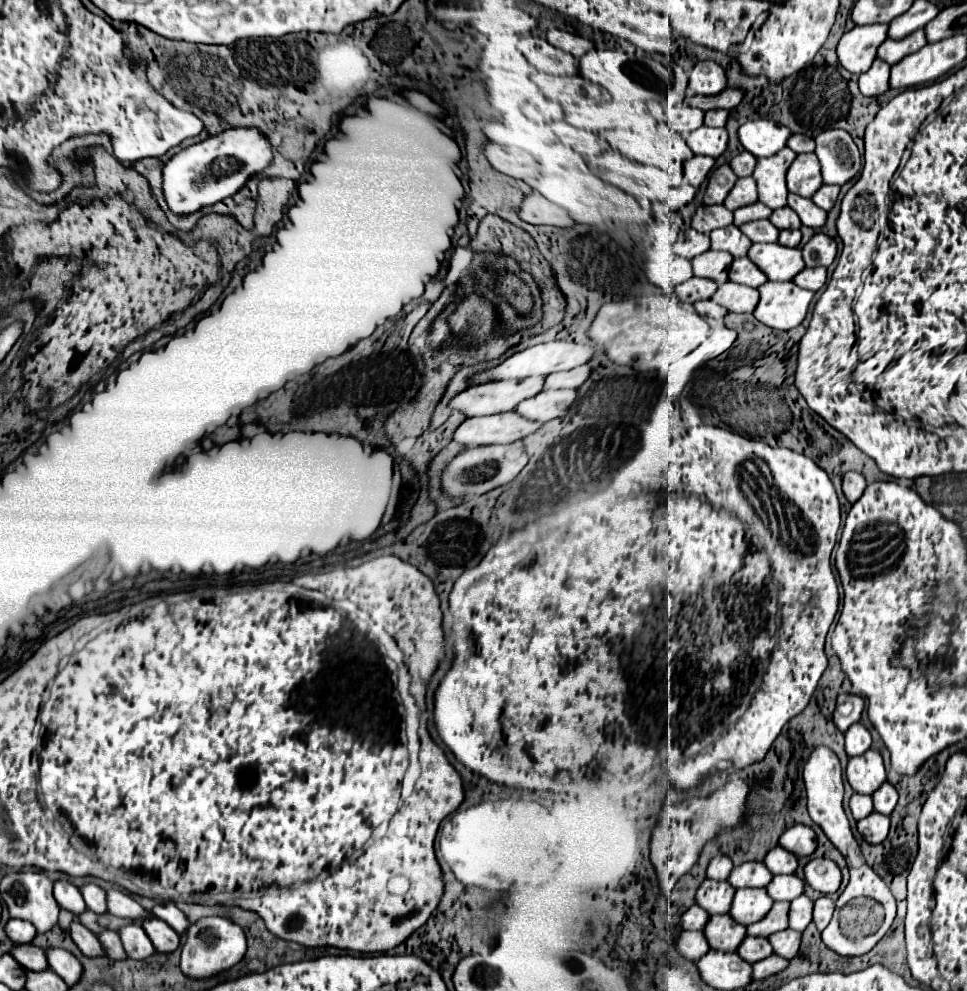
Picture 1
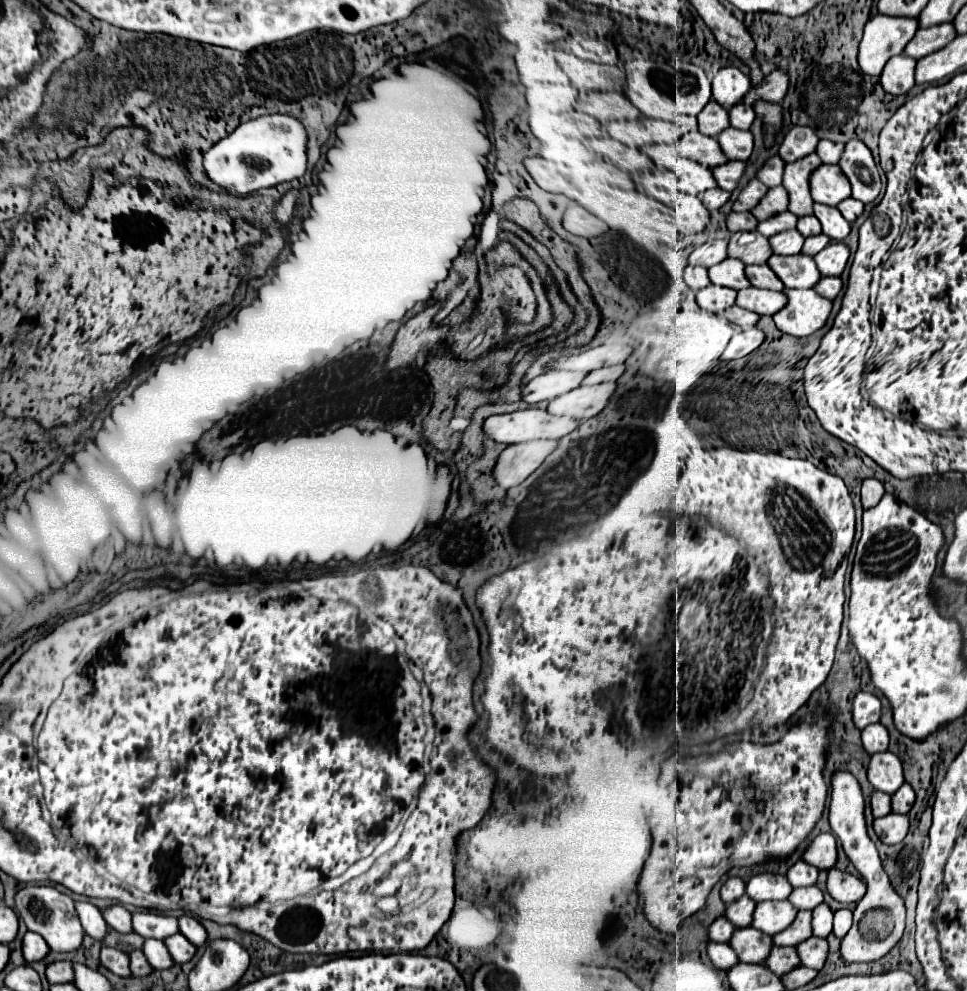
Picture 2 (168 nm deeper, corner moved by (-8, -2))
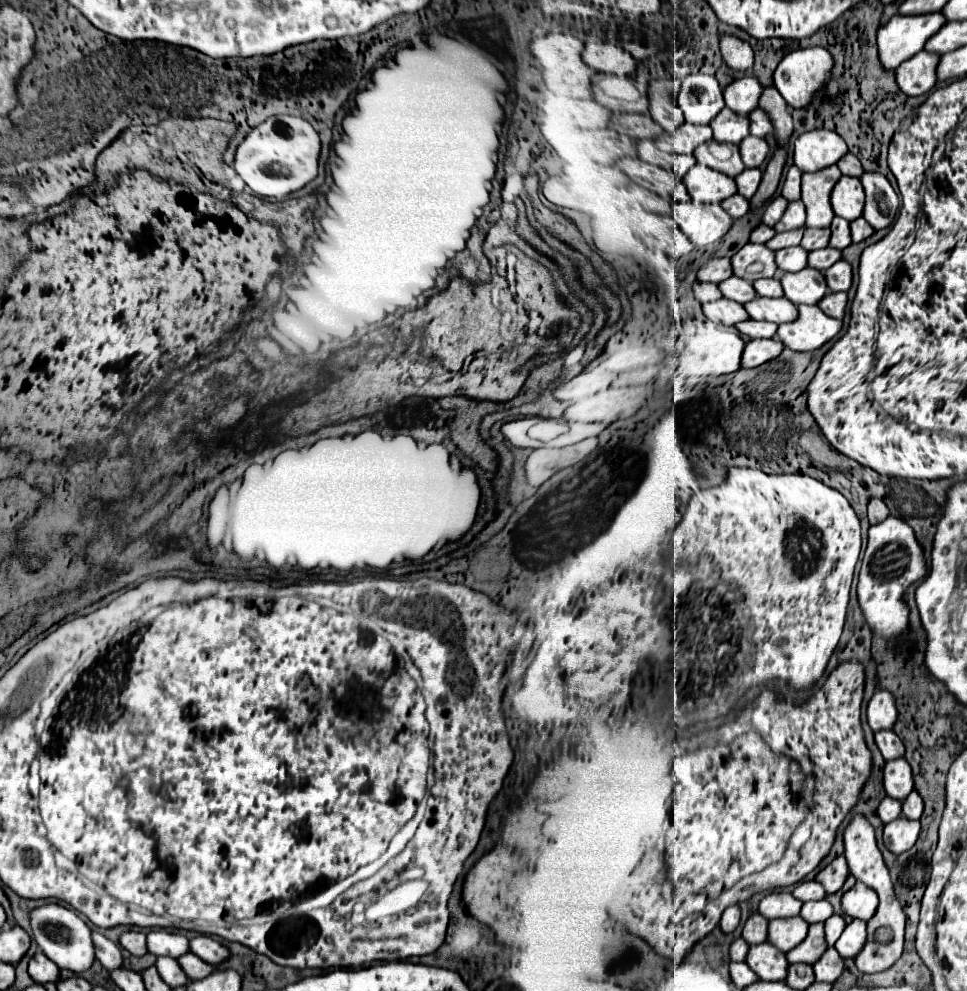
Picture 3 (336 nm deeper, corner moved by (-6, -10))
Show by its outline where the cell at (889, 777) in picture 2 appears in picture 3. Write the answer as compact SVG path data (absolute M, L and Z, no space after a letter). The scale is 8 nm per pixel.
M904 758L890 760L884 764L884 790L890 798L904 800L912 792L912 772Z

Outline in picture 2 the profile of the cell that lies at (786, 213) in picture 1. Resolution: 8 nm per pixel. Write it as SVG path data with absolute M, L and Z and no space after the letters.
M804 216L804 218L798 220L798 232L808 238L808 236L820 234L820 232L822 232L822 226L820 226L818 218L814 218L814 216Z

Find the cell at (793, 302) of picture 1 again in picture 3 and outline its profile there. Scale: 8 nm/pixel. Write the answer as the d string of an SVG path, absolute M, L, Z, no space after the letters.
M800 304L798 318L788 324L778 326L778 340L790 350L808 352L816 350L828 340L832 340L842 328L842 322L824 314L818 306Z

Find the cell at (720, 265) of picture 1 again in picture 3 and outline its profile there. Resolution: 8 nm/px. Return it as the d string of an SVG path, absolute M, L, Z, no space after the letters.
M730 276L730 278L722 280L722 282L718 284L718 288L720 288L720 292L722 292L724 298L736 300L736 302L740 302L740 304L750 302L750 300L756 296L754 286L752 286L750 282L744 282L744 280L738 278L738 276Z

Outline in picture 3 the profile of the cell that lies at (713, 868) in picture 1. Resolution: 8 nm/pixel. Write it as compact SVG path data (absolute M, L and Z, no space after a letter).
M728 906L722 914L722 920L720 920L720 928L724 932L732 932L740 922L740 908L738 906Z

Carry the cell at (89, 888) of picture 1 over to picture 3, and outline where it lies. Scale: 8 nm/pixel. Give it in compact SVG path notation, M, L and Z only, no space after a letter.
M128 930L128 932L122 932L120 934L120 944L134 956L142 956L146 954L146 944L144 944L144 932L134 932L134 930Z

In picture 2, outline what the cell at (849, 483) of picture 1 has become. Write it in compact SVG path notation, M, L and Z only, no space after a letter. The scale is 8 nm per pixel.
M866 478L862 482L862 504L864 504L866 510L868 508L874 508L882 500L882 496L884 496L882 482L878 482L874 478Z

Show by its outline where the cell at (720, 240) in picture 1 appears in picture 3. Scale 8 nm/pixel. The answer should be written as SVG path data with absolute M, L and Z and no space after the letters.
M748 242L732 256L732 268L736 276L748 282L754 282L758 278L772 278L776 274L774 252L764 244Z

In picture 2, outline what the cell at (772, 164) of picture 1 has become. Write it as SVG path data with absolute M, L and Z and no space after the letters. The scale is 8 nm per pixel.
M810 154L798 162L786 164L784 170L784 188L790 194L790 212L796 216L810 216L812 214L812 194L810 194L810 174L818 168L822 160L818 154Z

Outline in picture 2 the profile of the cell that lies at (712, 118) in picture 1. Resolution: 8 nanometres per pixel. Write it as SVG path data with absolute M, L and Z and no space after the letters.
M736 104L734 108L730 108L730 124L734 128L740 128L740 130L748 130L752 126L756 118L756 112L752 110L752 106L746 106L746 104Z

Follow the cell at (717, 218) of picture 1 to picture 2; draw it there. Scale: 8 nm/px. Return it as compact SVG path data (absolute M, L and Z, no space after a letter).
M732 212L726 220L730 232L752 232L758 226L758 220L750 212Z

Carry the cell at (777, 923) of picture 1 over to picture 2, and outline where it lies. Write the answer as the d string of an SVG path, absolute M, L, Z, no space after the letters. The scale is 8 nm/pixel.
M802 910L802 912L798 912L794 924L790 928L786 928L784 932L776 934L772 940L776 946L798 946L800 942L804 942L810 936L812 936L812 912Z

